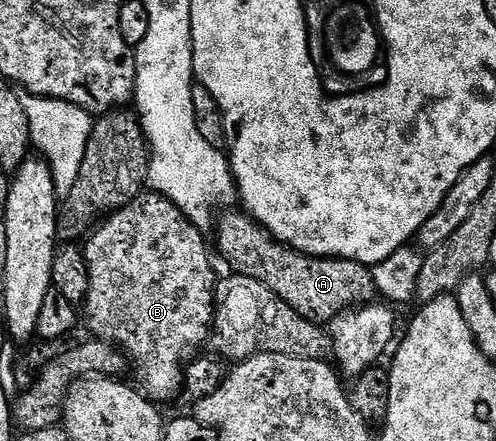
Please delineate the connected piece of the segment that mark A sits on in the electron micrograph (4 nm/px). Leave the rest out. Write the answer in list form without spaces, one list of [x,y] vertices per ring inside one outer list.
[[[242,211],[226,213],[216,223],[218,251],[235,276],[257,279],[303,318],[327,325],[348,308],[371,304],[377,296],[371,270],[357,261],[312,257],[281,245]]]

